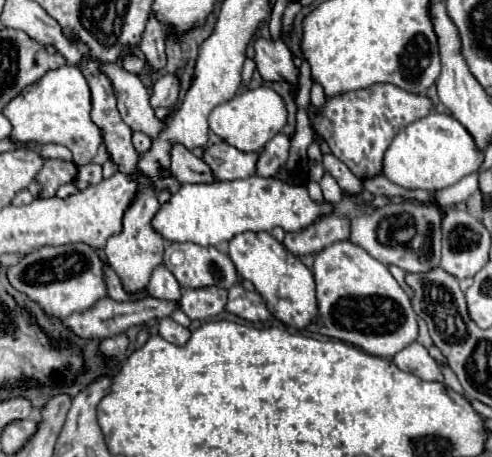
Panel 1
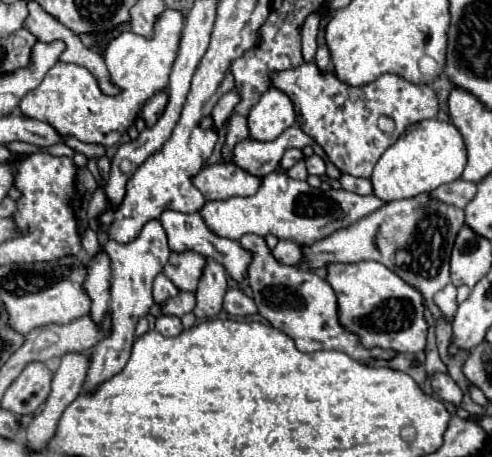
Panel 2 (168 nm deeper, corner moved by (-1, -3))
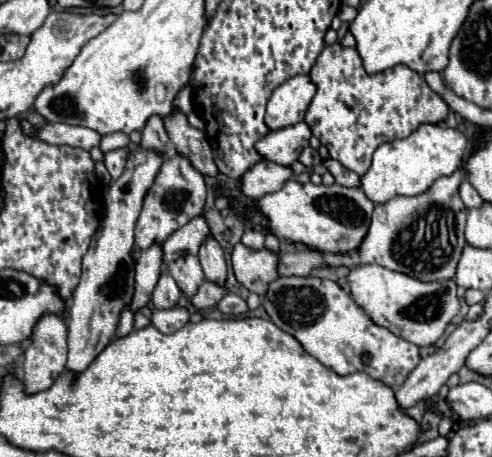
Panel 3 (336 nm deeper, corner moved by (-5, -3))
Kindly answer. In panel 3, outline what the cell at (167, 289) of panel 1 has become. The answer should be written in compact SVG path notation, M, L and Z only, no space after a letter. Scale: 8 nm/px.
M164 272L152 292L152 304L154 308L174 308L180 302L180 296L182 292L174 278L168 272Z

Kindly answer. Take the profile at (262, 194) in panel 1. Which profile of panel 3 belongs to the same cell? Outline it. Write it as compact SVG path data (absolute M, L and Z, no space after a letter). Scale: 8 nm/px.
M288 180L282 190L262 196L256 202L256 208L262 210L262 214L270 220L270 228L278 238L286 238L288 242L302 242L310 248L316 248L320 252L330 254L346 254L348 250L358 250L360 242L364 240L364 234L368 232L368 222L372 218L374 204L366 198L366 194L360 188L346 188L346 186L324 186L324 184L298 184L296 180Z

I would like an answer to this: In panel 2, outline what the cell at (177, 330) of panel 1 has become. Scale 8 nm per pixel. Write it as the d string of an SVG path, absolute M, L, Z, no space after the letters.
M160 316L156 320L156 330L164 336L176 336L176 334L182 334L182 324L180 324L180 318L176 316Z

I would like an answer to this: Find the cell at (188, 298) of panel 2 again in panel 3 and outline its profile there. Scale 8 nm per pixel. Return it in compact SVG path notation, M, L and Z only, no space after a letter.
M202 282L198 294L192 298L192 304L198 308L198 310L206 310L206 308L214 308L220 298L228 294L228 288L226 286L220 286L220 284L214 284L214 282Z

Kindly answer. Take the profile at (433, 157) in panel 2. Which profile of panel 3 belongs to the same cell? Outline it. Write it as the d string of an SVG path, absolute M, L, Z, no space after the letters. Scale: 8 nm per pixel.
M424 124L414 134L402 140L380 144L372 156L366 174L360 176L360 188L374 204L386 204L394 196L418 196L426 192L440 176L450 176L460 168L468 148L468 138L446 124Z

